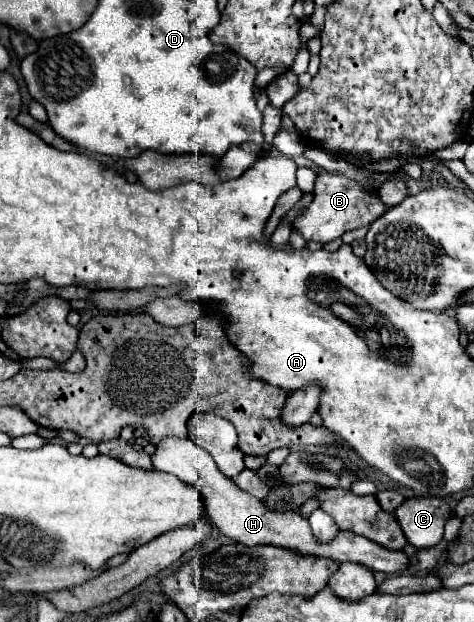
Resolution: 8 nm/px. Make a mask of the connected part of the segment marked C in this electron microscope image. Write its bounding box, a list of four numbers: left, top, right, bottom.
[394,497,450,549]

